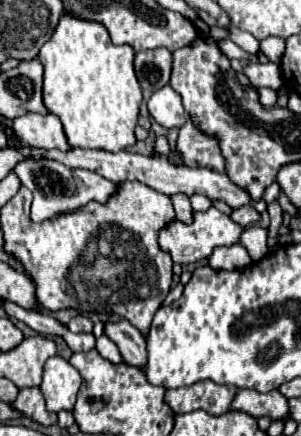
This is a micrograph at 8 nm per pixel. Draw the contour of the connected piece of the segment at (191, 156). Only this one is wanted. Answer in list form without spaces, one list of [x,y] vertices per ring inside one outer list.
[[[187,120],[187,124],[179,132],[177,150],[183,154],[185,164],[191,168],[207,166],[207,168],[215,170],[217,166],[221,166],[225,170],[225,160],[219,152],[217,142],[213,138],[205,136],[197,126],[193,126],[191,120]]]

